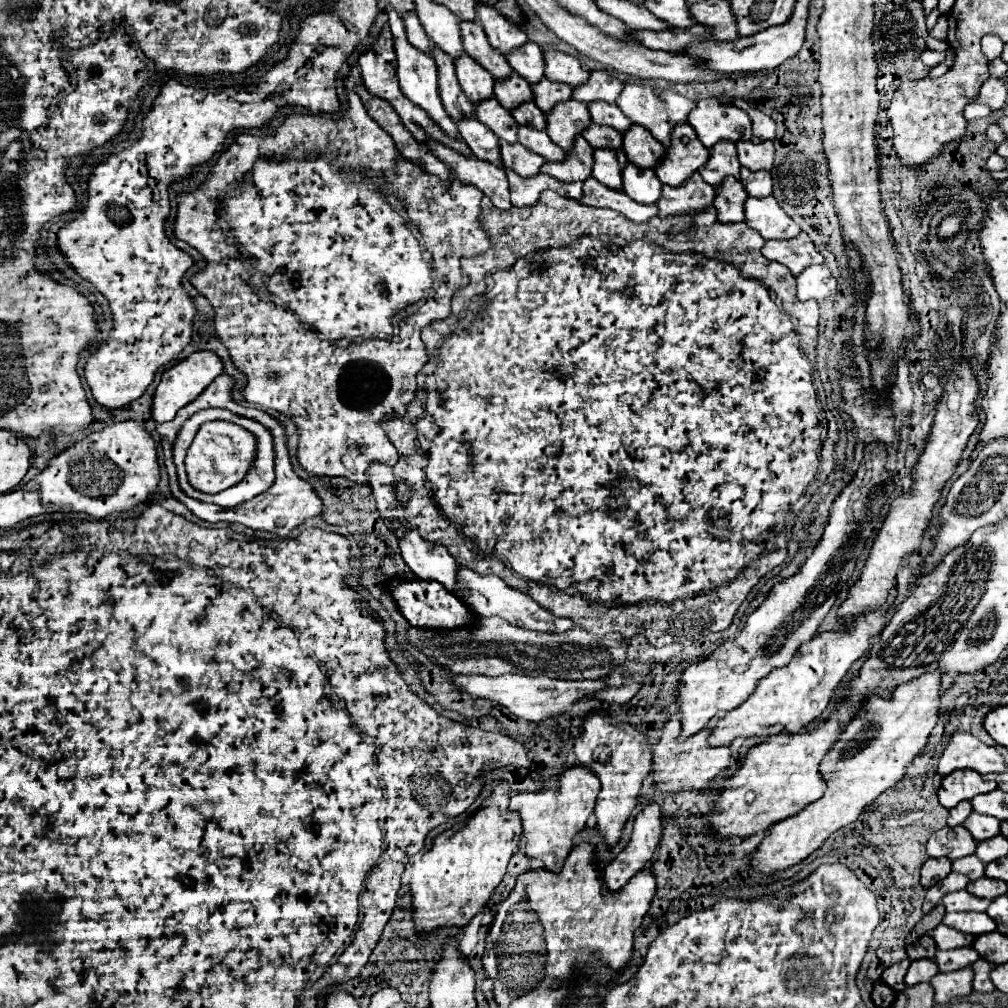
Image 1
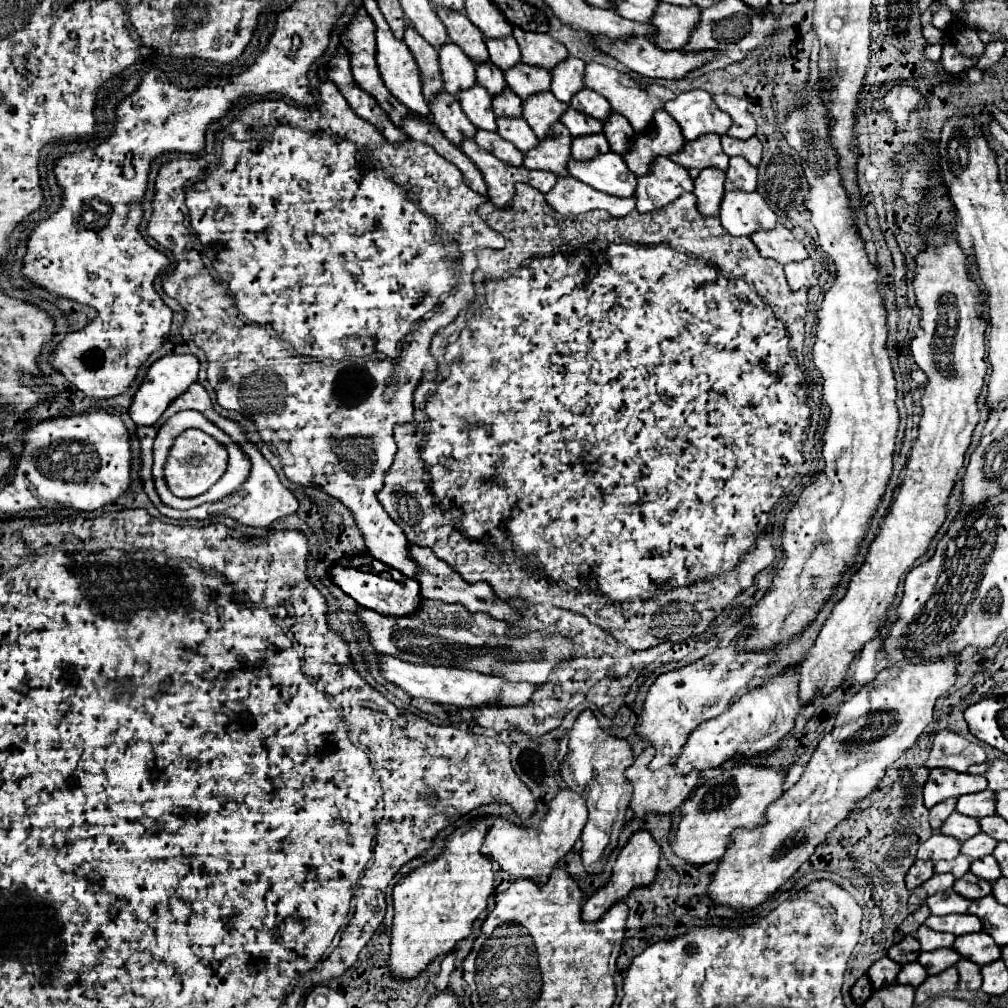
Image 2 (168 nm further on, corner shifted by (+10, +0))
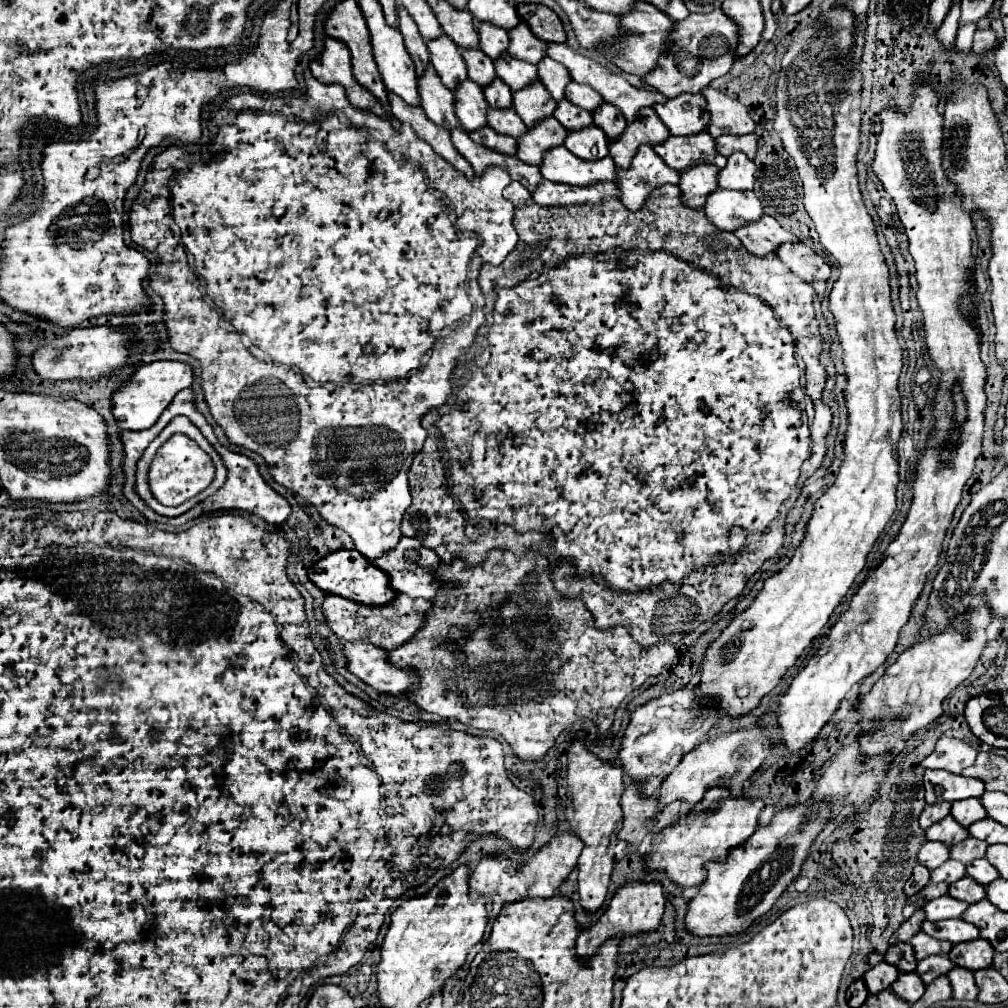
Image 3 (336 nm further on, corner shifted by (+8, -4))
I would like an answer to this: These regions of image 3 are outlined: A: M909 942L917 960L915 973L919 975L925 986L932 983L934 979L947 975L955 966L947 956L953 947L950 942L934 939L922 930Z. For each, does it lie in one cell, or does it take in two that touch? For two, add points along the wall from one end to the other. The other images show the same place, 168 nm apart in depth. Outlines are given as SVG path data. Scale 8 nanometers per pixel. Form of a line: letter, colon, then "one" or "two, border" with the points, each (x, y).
A: two, border (946, 956), (944, 954), (930, 954), (917, 961)

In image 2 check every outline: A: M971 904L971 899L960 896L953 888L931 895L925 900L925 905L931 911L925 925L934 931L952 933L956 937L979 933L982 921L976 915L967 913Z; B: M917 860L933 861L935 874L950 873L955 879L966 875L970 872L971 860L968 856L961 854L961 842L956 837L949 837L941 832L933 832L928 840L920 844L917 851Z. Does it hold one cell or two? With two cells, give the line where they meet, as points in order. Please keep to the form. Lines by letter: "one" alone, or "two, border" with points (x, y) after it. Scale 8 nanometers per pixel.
A: two, border (966, 913), (948, 914), (931, 914)
B: two, border (961, 854), (951, 859), (941, 859), (934, 862)

